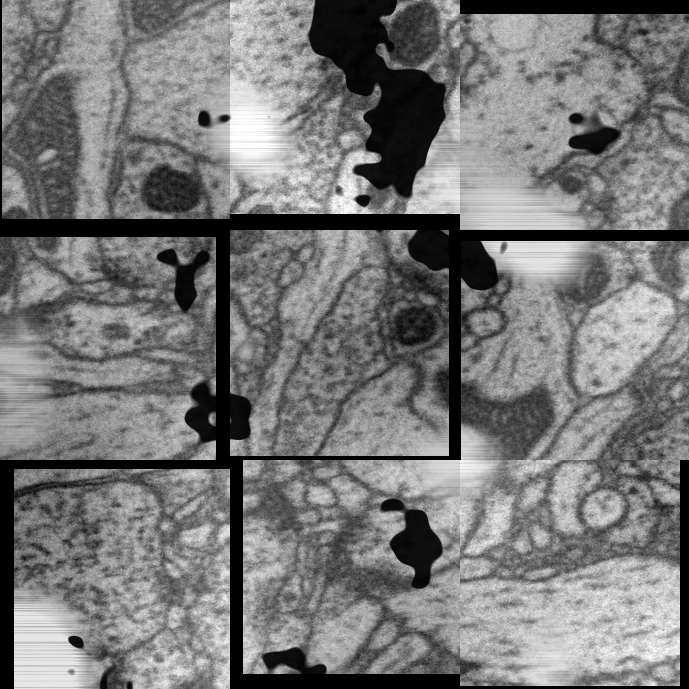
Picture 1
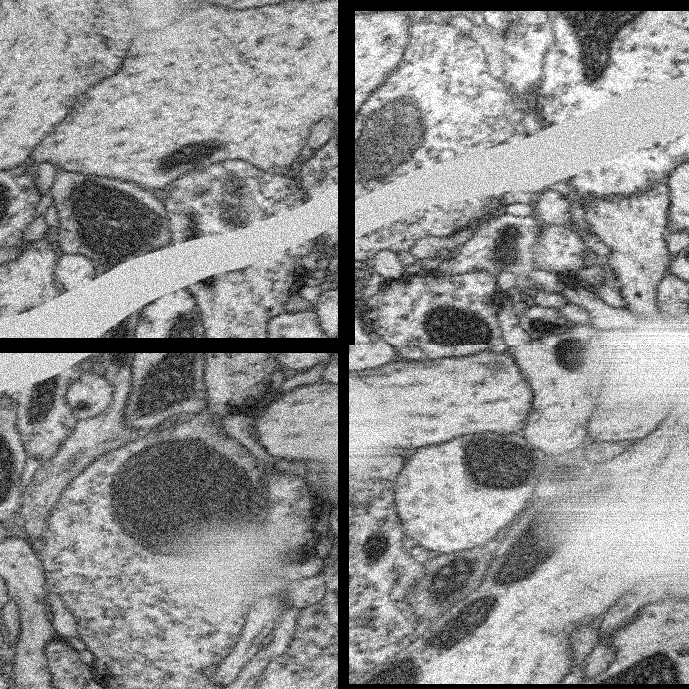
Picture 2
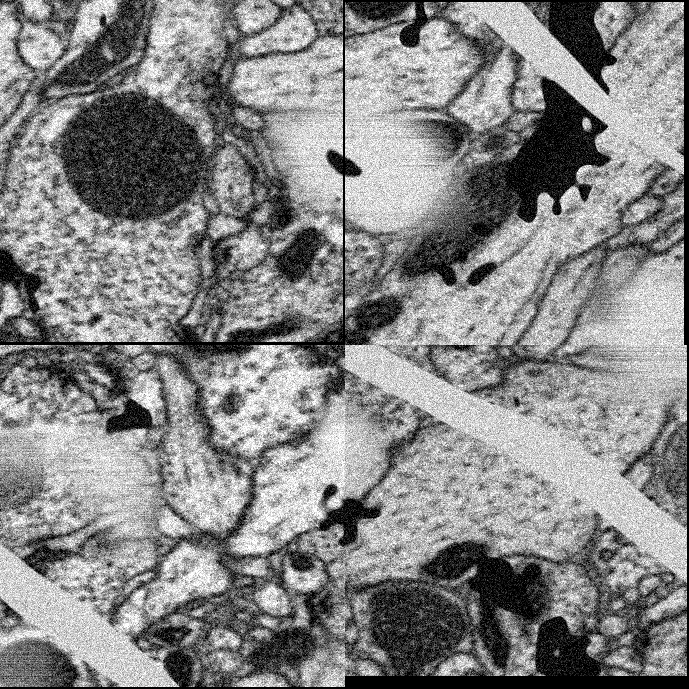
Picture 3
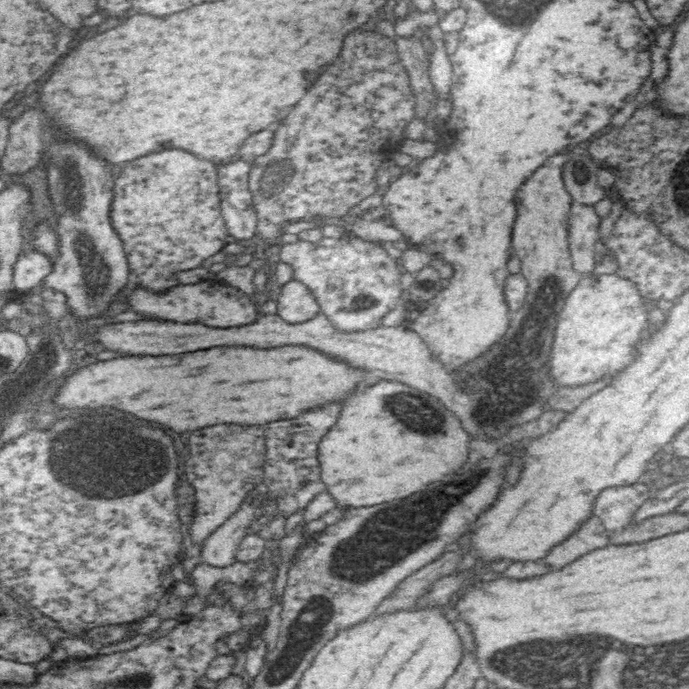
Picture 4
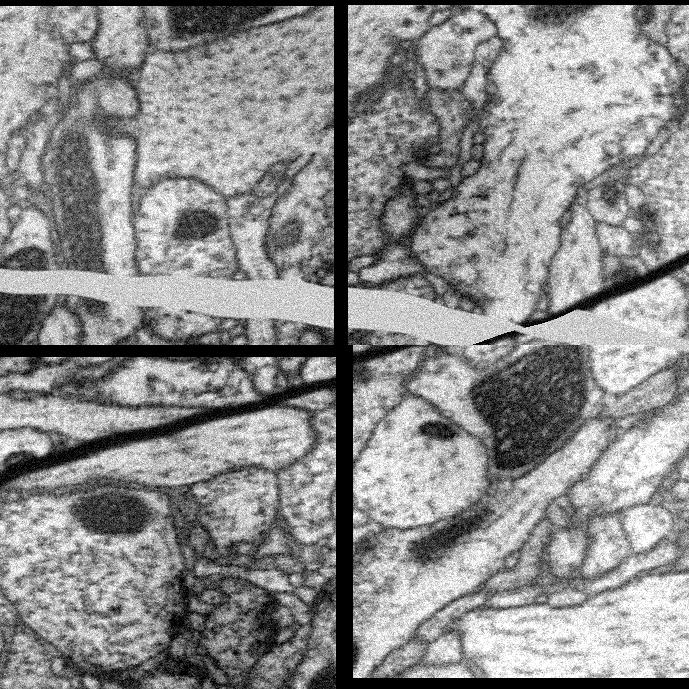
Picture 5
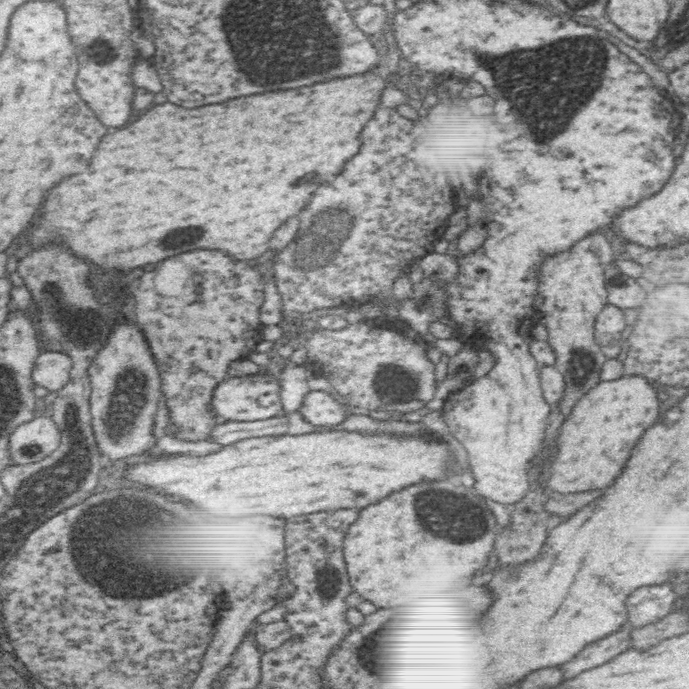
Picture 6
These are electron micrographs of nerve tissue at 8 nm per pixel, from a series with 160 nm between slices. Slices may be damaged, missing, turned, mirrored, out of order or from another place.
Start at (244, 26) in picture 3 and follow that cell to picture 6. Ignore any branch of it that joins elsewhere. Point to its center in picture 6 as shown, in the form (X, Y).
(243, 399)

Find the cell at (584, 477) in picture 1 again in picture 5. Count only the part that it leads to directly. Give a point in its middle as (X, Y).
(609, 543)

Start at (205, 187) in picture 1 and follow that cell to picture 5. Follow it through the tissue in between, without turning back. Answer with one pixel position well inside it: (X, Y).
(250, 215)

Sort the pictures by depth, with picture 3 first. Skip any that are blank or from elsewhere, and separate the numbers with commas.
3, 2, 6, 4, 5, 1

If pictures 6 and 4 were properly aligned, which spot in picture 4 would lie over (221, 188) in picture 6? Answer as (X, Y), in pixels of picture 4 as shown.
(192, 97)

